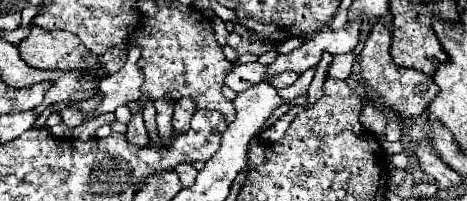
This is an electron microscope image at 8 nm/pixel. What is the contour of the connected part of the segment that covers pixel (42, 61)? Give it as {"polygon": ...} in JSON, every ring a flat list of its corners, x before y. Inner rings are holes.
{"polygon":[[33,26,29,36,17,46,21,58,41,70,87,70,97,72,97,56,89,54,81,40,63,30,43,30]]}

